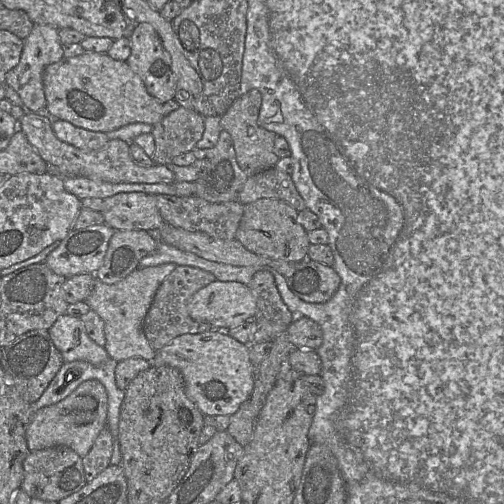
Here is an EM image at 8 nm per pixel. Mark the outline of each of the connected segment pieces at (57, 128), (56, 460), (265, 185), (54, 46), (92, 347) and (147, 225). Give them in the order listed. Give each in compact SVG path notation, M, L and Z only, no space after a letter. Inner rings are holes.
M52 119L52 129L60 140L83 150L99 149L109 141L106 132L78 127L66 120Z
M66 446L30 451L24 460L23 470L21 488L31 499L58 502L79 491L87 483L82 458Z
M276 166L248 176L237 200L246 205L260 198L283 200L298 212L306 209L291 175L279 170Z
M34 24L30 34L24 39L18 64L6 74L4 84L12 87L19 94L27 112L46 111L43 72L49 64L64 57L63 44L60 41L58 30L59 28L51 25Z
M63 314L48 331L64 362L82 360L100 365L109 358L105 348L87 335L80 318Z
M121 192L103 201L104 223L114 230L157 230L165 223L155 195Z

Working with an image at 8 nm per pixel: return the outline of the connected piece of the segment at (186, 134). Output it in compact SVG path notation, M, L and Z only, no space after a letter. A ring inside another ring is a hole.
M180 106L154 124L154 164L168 165L174 157L192 151L203 136L204 119L197 111Z

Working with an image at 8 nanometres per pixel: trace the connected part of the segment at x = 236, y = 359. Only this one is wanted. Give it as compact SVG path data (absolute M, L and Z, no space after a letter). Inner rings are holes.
M224 330L183 334L157 351L151 365L179 370L188 397L204 415L232 416L253 391L256 368L250 361L249 348L250 345L242 344Z

